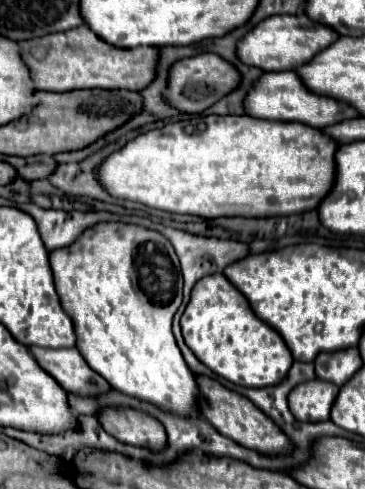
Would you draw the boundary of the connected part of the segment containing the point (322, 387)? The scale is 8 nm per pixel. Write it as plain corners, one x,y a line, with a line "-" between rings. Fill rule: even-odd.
318,378
298,384
288,396
290,412
300,422
324,422
330,418
330,408
338,396
338,390
338,386
320,382

